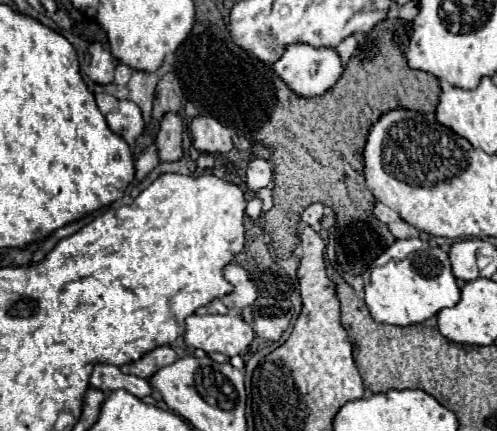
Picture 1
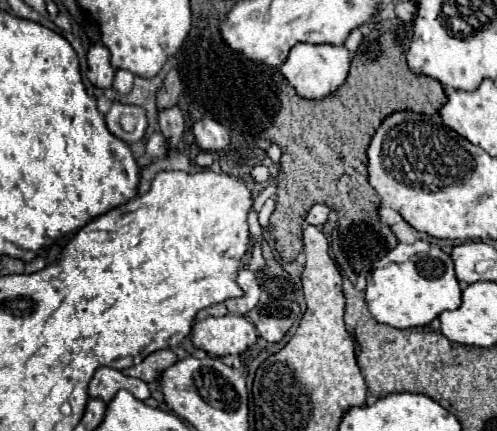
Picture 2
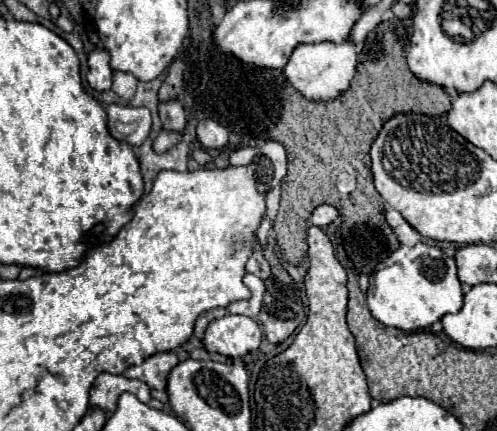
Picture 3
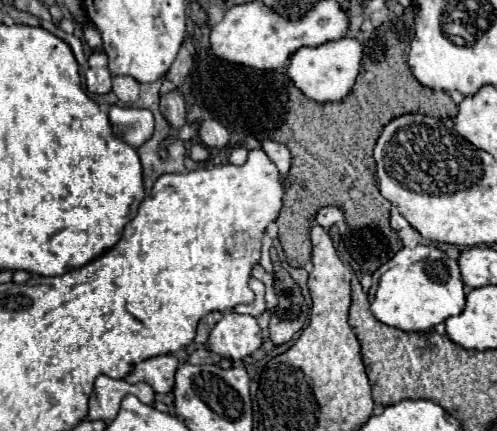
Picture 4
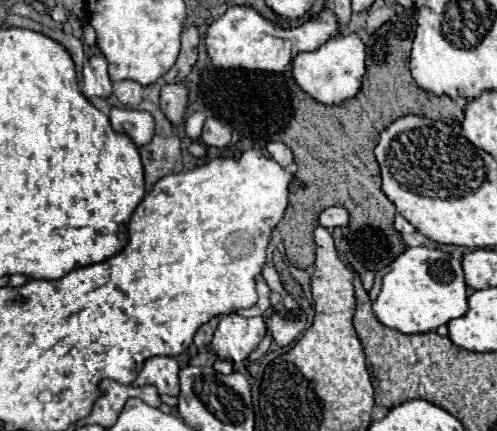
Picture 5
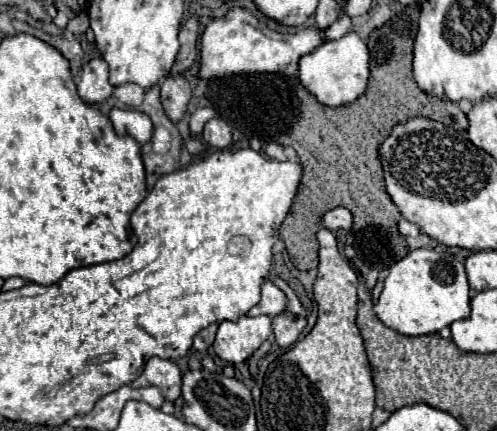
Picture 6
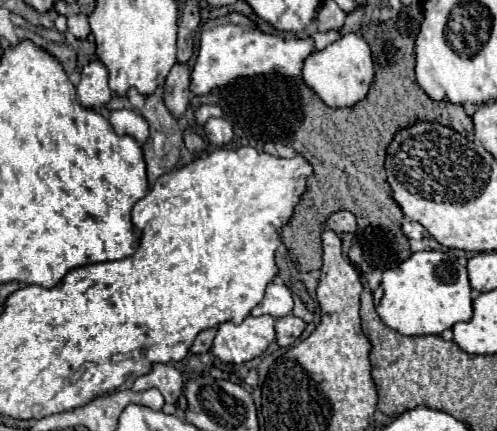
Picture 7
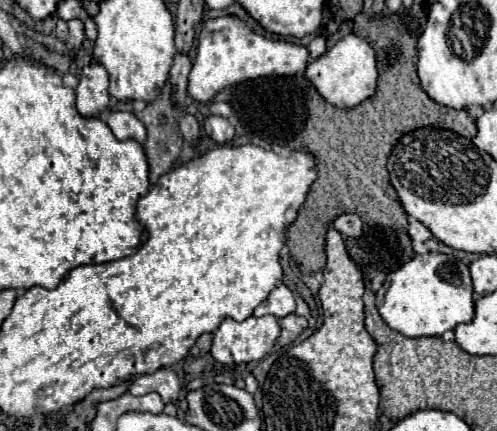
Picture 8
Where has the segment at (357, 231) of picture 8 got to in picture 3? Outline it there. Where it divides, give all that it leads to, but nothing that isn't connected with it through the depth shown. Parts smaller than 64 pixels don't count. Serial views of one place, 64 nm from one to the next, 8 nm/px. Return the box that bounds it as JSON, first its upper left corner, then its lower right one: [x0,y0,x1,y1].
[314,204,340,228]

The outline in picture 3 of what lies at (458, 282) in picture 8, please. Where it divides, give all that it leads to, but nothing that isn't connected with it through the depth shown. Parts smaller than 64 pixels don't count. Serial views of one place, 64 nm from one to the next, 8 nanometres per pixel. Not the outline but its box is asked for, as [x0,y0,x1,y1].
[368,242,464,332]

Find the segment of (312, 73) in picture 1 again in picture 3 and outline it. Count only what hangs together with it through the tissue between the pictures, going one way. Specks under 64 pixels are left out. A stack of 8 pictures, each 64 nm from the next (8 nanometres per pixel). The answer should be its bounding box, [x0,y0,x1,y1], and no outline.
[284,40,358,100]

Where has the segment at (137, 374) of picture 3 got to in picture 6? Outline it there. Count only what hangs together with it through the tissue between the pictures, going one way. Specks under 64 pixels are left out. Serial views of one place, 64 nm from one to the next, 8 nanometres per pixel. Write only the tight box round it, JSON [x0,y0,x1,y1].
[130,358,182,402]

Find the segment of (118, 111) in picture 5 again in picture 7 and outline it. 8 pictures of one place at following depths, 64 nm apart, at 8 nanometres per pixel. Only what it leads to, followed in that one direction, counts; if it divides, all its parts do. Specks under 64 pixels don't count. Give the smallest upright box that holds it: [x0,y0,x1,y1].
[108,110,148,144]

